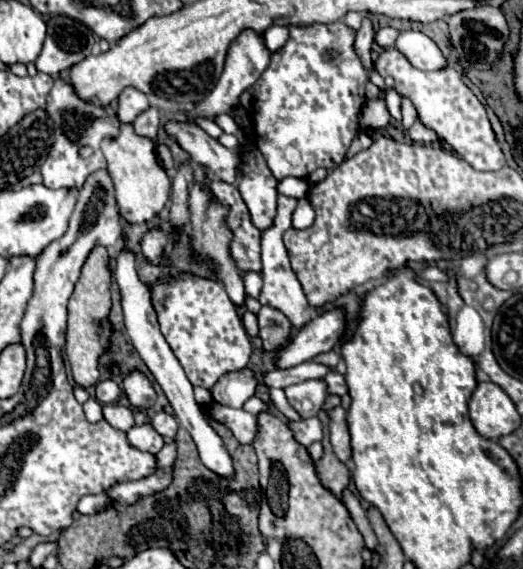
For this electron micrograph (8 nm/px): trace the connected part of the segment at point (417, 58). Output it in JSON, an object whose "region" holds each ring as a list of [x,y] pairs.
{"region":[[[419,30],[401,32],[401,36],[395,42],[395,48],[399,48],[407,56],[407,60],[419,70],[447,68],[447,60],[441,54],[439,46]]]}

